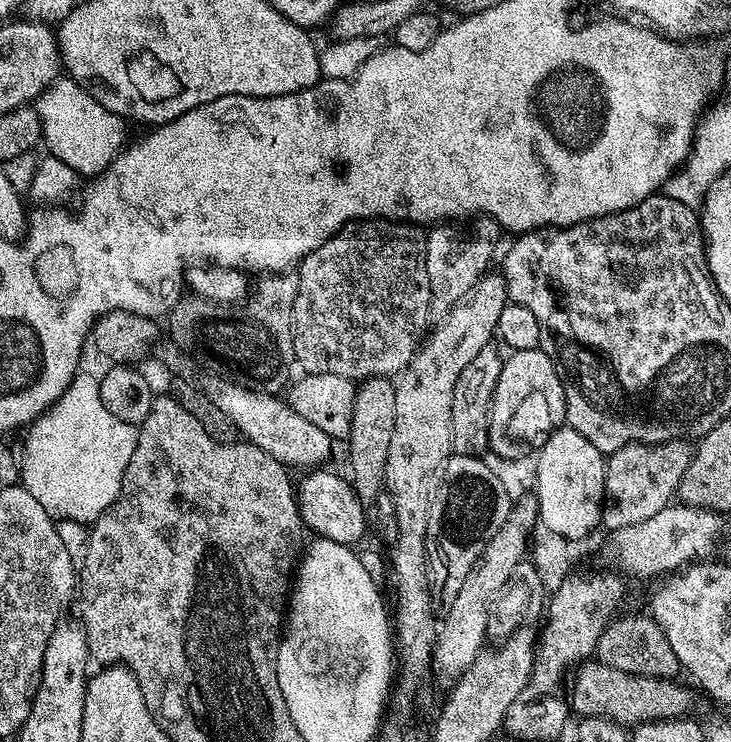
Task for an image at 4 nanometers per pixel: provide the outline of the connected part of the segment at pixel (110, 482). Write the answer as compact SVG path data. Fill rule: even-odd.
M77 371L72 385L27 429L24 456L19 457L22 486L55 521L69 519L92 525L124 491L126 466L134 455L137 425L122 422L106 410L100 381L94 375Z

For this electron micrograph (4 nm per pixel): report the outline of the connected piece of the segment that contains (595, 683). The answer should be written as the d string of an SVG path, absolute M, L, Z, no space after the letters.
M589 658L575 669L576 677L570 688L570 708L577 717L597 716L613 720L615 724L635 726L652 724L655 720L679 720L687 717L692 708L692 692L683 688L678 679L644 677L638 674L623 673L606 666L602 661Z

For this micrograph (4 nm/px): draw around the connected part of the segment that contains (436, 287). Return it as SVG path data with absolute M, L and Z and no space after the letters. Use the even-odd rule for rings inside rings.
M479 215L463 222L444 222L433 227L426 236L426 270L430 274L432 312L447 313L467 296L480 277L489 271L488 263L500 244L500 223L489 216Z

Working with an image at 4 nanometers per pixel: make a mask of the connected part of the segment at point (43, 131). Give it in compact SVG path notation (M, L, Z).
M61 78L51 84L44 93L34 102L34 107L40 119L40 134L43 147L48 147L47 151L54 157L60 159L76 172L77 177L91 178L99 176L109 166L110 162L125 147L124 127L126 121L124 117L106 110L95 98L71 78Z

